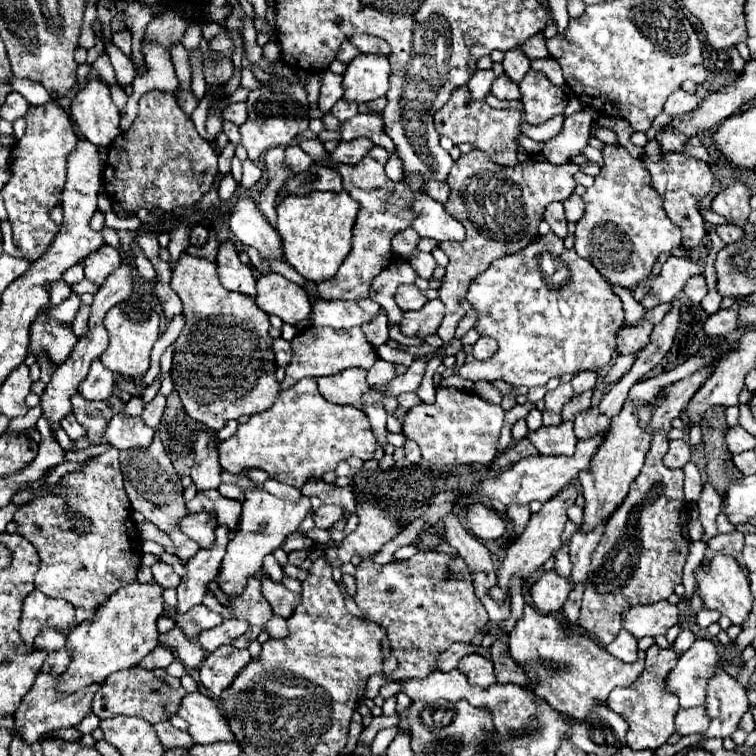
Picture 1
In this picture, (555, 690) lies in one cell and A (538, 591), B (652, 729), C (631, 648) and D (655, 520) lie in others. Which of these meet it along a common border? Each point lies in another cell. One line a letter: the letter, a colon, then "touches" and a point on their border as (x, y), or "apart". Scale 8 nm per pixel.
A: touches (539, 610)
B: touches (626, 686)
C: touches (617, 657)
D: touches (592, 637)

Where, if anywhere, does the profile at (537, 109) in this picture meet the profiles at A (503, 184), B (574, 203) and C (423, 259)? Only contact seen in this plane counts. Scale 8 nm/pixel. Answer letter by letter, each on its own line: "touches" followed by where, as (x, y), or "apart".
A: apart
B: apart
C: apart

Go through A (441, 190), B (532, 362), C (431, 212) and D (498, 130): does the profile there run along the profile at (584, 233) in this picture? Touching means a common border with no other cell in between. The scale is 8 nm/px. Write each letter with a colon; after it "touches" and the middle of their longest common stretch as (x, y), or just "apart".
A: apart
B: touches (593, 265)
C: apart
D: apart

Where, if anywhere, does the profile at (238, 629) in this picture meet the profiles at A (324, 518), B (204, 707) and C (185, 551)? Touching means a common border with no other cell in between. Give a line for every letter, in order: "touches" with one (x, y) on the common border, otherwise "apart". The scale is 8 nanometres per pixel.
A: apart
B: apart
C: apart

